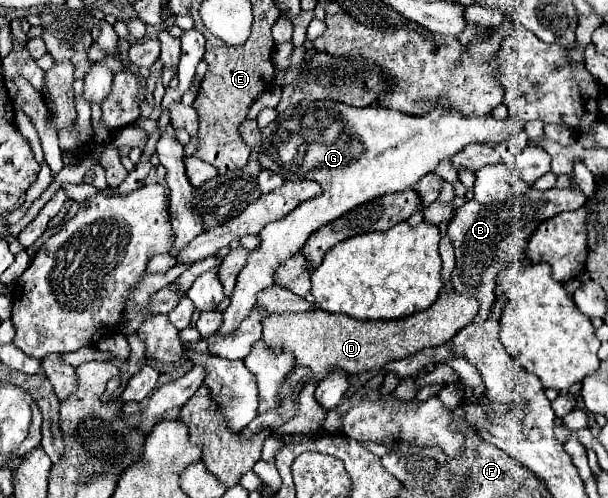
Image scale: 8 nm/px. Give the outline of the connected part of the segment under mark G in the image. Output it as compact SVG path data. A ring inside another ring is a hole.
M304 100L296 106L288 106L274 122L260 130L260 146L254 156L262 168L282 174L284 180L310 178L320 182L324 192L262 228L260 246L250 252L246 266L238 274L236 288L230 296L232 304L224 312L224 322L218 332L226 334L238 328L238 322L250 314L256 294L274 284L274 270L290 260L292 254L306 244L312 232L372 198L416 186L422 176L438 166L438 162L452 158L470 142L498 144L522 128L522 120L464 116L458 110L444 110L442 106L432 108L424 116L404 114L382 106L354 108L330 100Z

